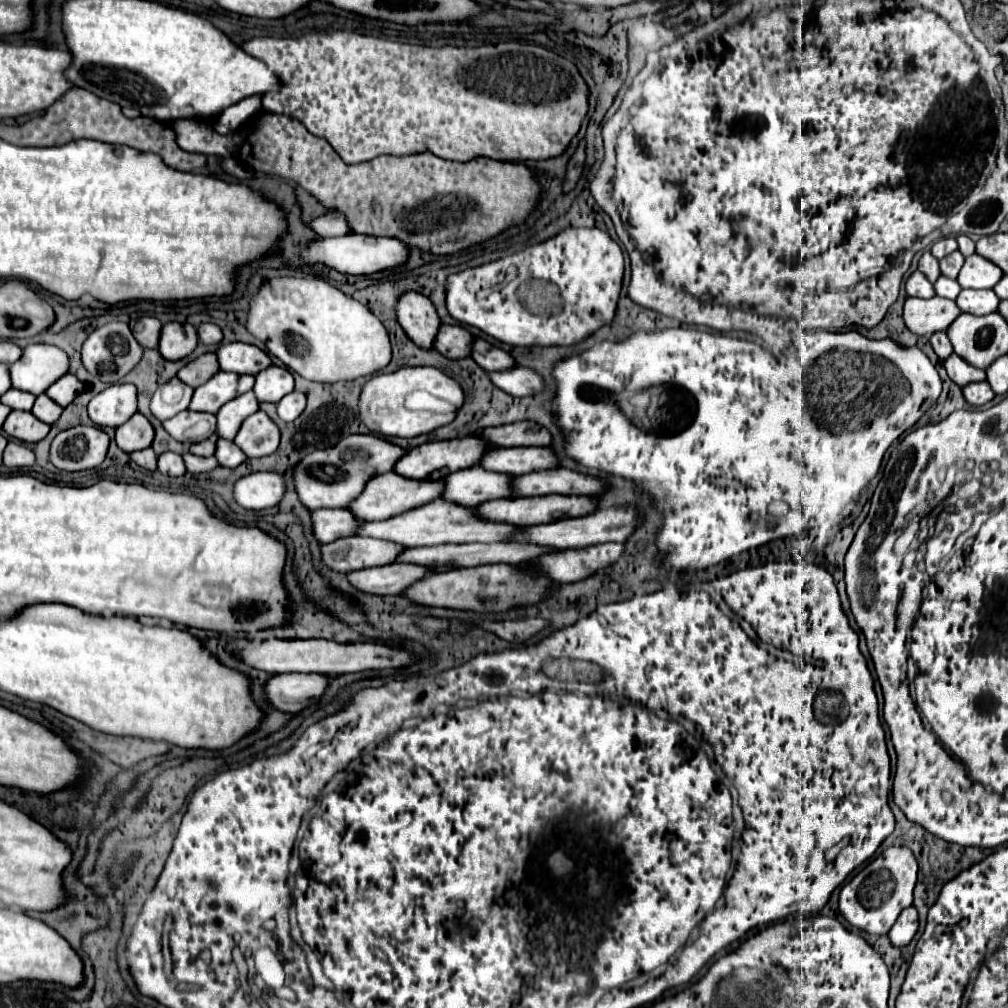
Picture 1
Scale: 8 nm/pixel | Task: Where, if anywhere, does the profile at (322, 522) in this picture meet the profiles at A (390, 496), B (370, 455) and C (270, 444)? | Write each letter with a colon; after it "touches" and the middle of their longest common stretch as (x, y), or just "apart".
A: touches (352, 514)
B: touches (328, 507)
C: apart

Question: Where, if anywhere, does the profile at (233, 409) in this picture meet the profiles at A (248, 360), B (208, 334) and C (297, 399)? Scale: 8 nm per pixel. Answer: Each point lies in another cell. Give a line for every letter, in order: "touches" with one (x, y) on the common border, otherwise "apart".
A: apart
B: apart
C: apart

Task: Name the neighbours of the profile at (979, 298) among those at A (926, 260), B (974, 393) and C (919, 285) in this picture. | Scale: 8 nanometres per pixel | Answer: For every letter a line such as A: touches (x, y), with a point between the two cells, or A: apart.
A: apart
B: apart
C: apart

